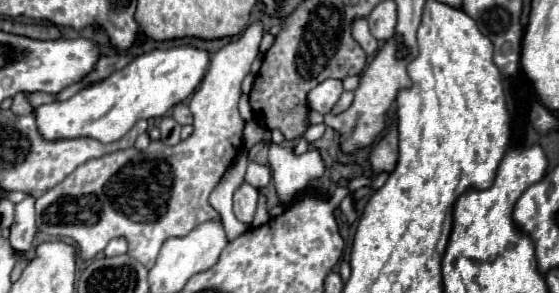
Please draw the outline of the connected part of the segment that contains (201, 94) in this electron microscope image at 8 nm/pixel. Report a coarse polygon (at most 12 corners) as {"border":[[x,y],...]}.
{"border":[[257,21],[215,53],[193,135],[77,167],[37,229],[93,259],[115,237],[151,269],[243,147],[237,103]]}

